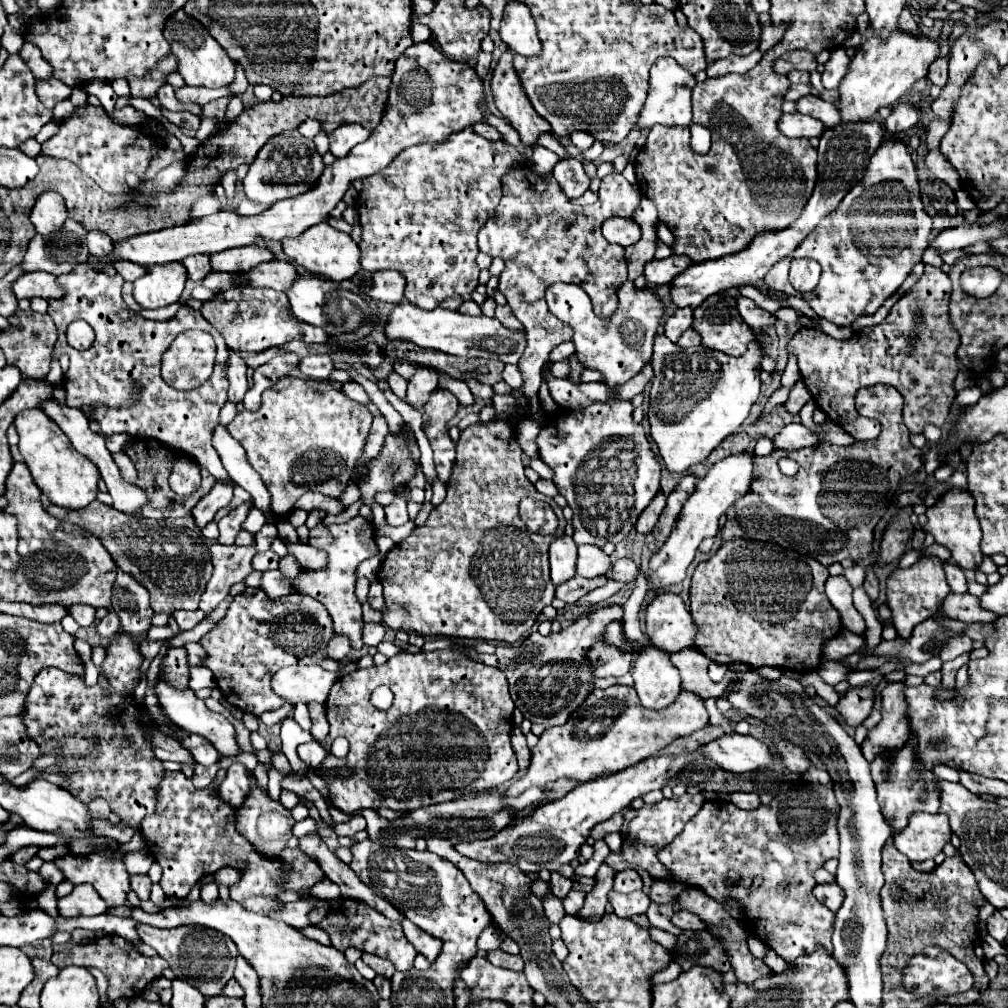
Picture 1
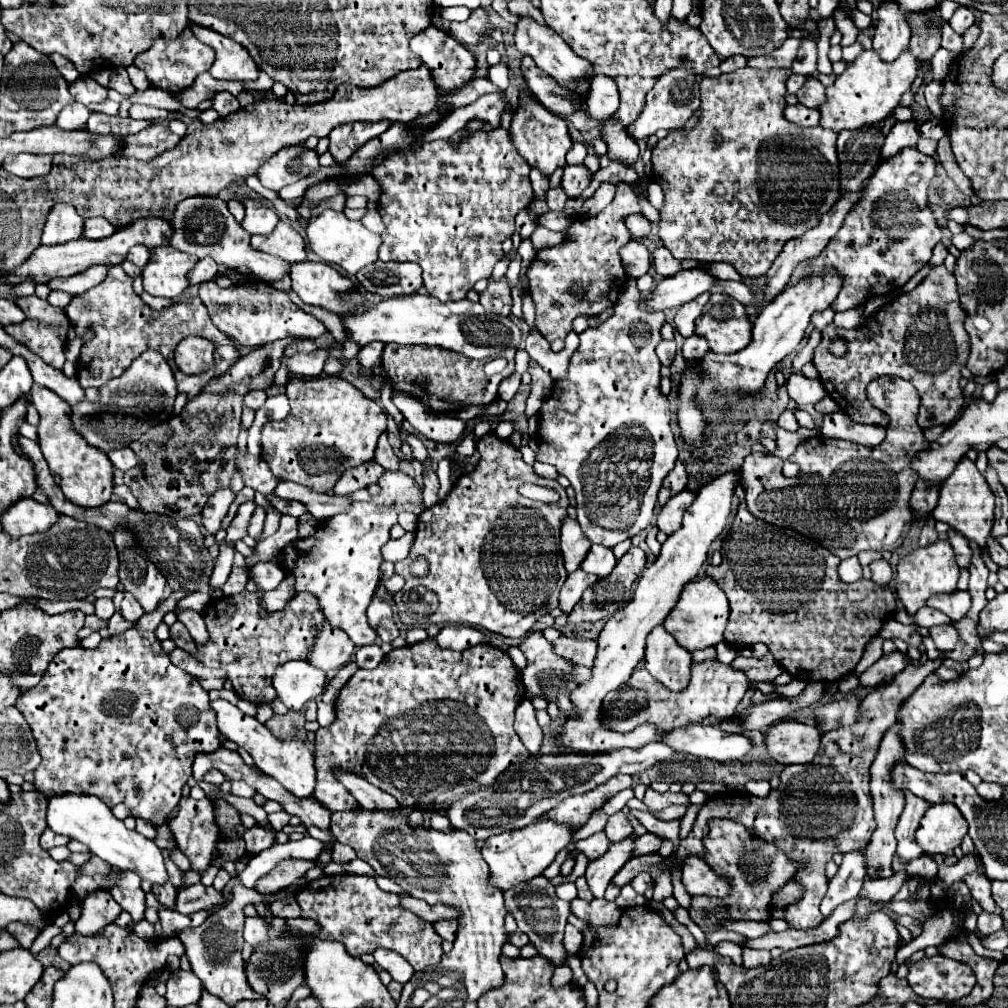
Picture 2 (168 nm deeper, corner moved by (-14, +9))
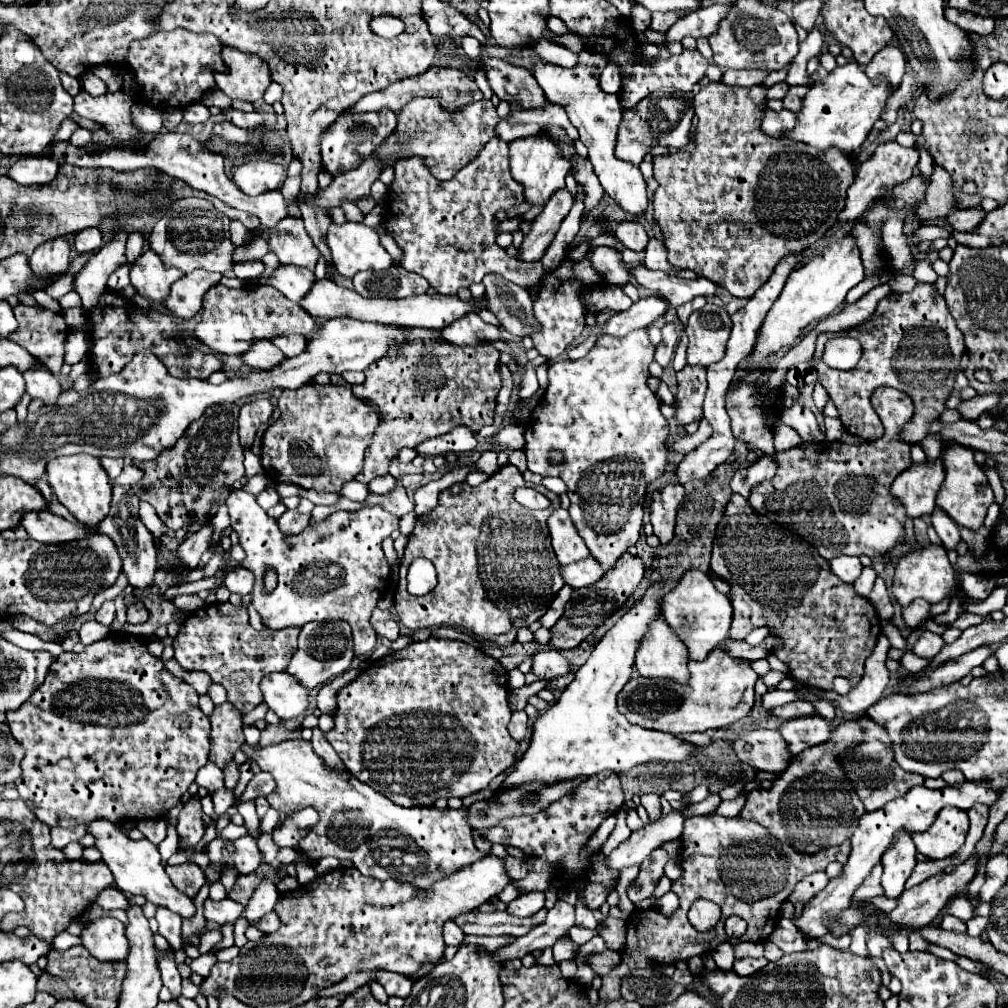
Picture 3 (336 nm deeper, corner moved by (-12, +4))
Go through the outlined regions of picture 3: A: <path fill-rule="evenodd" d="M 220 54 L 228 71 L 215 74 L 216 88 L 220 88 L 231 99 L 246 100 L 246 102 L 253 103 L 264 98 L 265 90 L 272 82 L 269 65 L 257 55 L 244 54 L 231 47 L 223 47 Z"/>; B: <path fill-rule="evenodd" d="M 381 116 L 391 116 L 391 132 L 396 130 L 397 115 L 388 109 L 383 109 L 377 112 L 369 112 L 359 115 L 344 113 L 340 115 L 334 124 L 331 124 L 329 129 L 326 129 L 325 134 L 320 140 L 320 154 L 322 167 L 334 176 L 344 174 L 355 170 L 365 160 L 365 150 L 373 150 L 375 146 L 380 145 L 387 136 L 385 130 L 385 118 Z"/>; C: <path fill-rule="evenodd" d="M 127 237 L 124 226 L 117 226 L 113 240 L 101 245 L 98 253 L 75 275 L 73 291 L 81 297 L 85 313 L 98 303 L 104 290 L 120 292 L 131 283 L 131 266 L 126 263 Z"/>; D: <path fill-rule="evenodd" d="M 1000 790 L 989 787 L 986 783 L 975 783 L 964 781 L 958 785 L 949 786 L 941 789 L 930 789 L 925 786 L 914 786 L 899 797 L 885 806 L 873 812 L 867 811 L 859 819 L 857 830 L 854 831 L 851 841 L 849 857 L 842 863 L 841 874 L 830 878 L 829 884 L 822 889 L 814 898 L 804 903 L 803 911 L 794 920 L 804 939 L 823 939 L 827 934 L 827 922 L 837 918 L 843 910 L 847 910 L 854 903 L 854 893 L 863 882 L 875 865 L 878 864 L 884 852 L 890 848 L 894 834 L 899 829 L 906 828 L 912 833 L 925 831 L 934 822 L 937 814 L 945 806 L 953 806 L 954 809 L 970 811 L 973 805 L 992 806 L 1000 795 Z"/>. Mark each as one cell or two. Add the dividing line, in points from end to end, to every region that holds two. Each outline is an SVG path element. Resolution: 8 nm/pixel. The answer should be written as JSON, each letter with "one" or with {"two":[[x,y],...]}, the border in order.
{"A":"one","B":"one","C":{"two":[[126,264],[121,265],[107,279],[107,288]]},"D":"one"}

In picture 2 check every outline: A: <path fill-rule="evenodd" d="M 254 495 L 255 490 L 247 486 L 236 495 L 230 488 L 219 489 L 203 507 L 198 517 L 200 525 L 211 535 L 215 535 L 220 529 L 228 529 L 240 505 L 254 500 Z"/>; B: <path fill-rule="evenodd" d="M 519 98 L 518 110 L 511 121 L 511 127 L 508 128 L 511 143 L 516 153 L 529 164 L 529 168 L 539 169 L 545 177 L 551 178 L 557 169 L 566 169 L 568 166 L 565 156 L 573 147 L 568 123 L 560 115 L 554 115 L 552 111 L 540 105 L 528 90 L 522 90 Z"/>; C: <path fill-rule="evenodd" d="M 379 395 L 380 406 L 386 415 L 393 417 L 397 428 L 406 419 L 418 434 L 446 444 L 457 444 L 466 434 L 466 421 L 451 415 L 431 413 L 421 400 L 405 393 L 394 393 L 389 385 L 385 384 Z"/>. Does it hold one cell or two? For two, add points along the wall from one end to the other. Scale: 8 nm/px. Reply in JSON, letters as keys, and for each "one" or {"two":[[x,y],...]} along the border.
{"A":{"two":[[236,495],[220,521],[222,528]]},"B":"one","C":{"two":[[394,393],[391,397],[392,403],[405,418]]}}

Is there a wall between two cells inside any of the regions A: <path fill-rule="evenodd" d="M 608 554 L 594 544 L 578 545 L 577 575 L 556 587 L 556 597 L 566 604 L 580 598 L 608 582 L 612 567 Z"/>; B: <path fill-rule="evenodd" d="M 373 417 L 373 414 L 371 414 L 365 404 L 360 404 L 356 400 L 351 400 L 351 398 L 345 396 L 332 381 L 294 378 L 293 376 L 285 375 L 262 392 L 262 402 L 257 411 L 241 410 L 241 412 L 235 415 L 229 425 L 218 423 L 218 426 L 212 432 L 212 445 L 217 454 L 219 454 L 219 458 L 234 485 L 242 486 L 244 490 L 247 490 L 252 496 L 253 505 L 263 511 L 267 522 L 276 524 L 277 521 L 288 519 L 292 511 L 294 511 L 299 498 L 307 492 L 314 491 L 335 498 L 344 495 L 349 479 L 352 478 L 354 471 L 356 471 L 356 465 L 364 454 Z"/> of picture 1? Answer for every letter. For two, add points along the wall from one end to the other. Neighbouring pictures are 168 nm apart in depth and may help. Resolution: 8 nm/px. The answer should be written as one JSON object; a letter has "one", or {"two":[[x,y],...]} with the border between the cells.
{"A":{"two":[[577,575],[580,574],[587,578],[596,575],[608,575]]},"B":{"two":[[227,425],[226,429],[242,447],[250,465],[268,492],[268,508],[276,521]]}}

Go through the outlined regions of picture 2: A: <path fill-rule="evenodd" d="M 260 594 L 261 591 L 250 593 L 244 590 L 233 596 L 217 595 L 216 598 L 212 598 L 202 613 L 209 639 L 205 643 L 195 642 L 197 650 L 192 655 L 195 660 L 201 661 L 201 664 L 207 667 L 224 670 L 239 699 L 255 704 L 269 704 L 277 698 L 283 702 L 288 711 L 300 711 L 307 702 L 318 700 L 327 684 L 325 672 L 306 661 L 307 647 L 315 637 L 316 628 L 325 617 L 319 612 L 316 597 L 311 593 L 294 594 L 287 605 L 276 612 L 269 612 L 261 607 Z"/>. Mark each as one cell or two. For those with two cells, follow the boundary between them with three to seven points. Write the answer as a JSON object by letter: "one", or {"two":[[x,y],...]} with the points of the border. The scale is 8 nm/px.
{"A":{"two":[[305,660],[288,660],[280,664],[273,671],[271,686],[276,697]]}}

